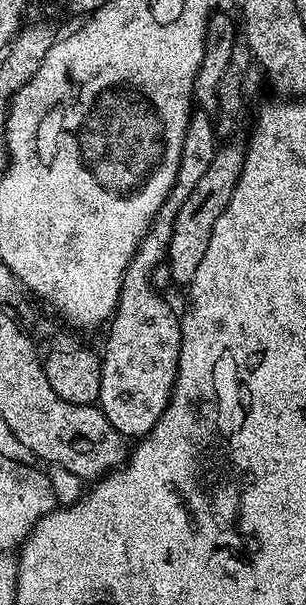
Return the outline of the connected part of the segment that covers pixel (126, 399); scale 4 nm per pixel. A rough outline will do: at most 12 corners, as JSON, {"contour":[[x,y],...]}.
{"contour":[[189,114],[179,171],[125,272],[96,404],[126,439],[155,427],[181,319],[157,294],[175,215],[219,148]]}

